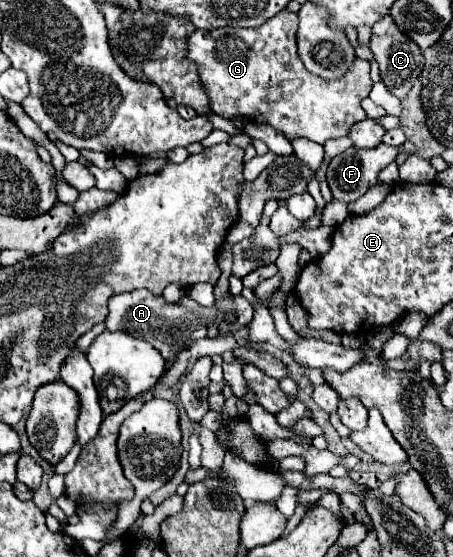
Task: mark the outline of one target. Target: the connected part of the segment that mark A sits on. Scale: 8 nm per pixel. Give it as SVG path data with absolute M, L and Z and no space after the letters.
M144 288L112 296L108 308L110 314L104 322L108 330L124 330L130 336L138 336L140 340L150 342L166 360L190 348L198 338L206 338L208 332L208 322L204 318L196 316L182 304L168 304L162 296L154 296Z

